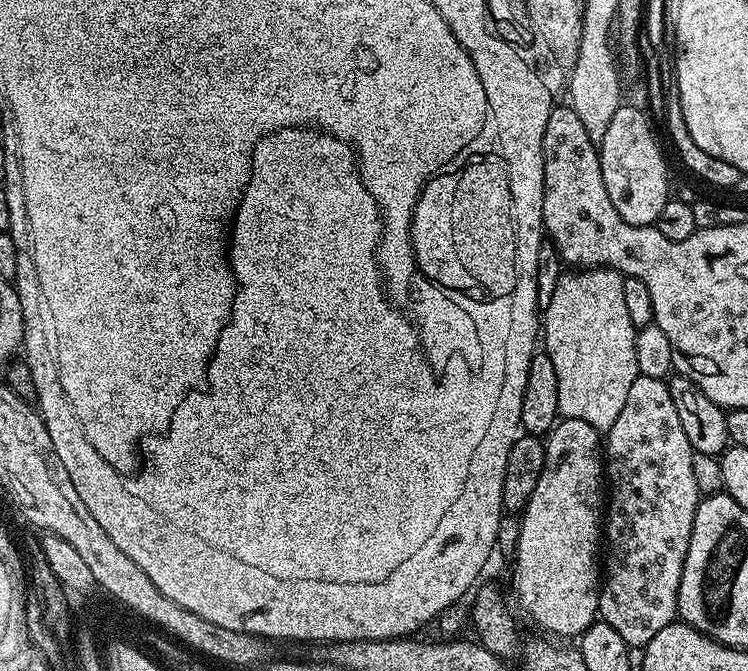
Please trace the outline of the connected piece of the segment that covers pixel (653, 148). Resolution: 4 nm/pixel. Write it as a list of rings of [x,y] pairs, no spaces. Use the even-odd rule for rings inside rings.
[[[625,103],[621,106],[614,114],[606,134],[598,141],[598,151],[602,182],[606,182],[606,194],[610,194],[610,202],[614,202],[614,210],[618,210],[618,214],[622,214],[622,218],[631,224],[655,225],[658,214],[662,214],[662,206],[666,206],[670,197],[665,153],[662,151],[657,133],[652,133],[652,124],[648,121],[647,114],[632,104]]]

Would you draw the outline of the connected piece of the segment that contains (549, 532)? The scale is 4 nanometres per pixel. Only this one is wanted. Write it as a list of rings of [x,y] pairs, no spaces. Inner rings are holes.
[[[570,418],[569,420],[561,419],[557,423],[556,427],[548,433],[546,437],[546,443],[544,445],[544,453],[546,454],[546,463],[544,464],[544,469],[542,470],[542,478],[538,478],[538,486],[534,486],[534,494],[530,494],[530,502],[524,507],[522,515],[519,517],[521,524],[521,536],[518,538],[517,550],[514,555],[514,559],[511,561],[512,564],[512,592],[516,595],[516,604],[515,607],[525,612],[538,627],[541,628],[541,633],[547,634],[552,638],[560,638],[556,636],[572,636],[572,638],[578,638],[583,634],[593,622],[598,618],[598,613],[600,610],[600,590],[602,587],[602,517],[606,512],[606,460],[602,455],[602,436],[601,433],[597,432],[594,426],[590,426],[590,422],[582,422],[578,418]]]

